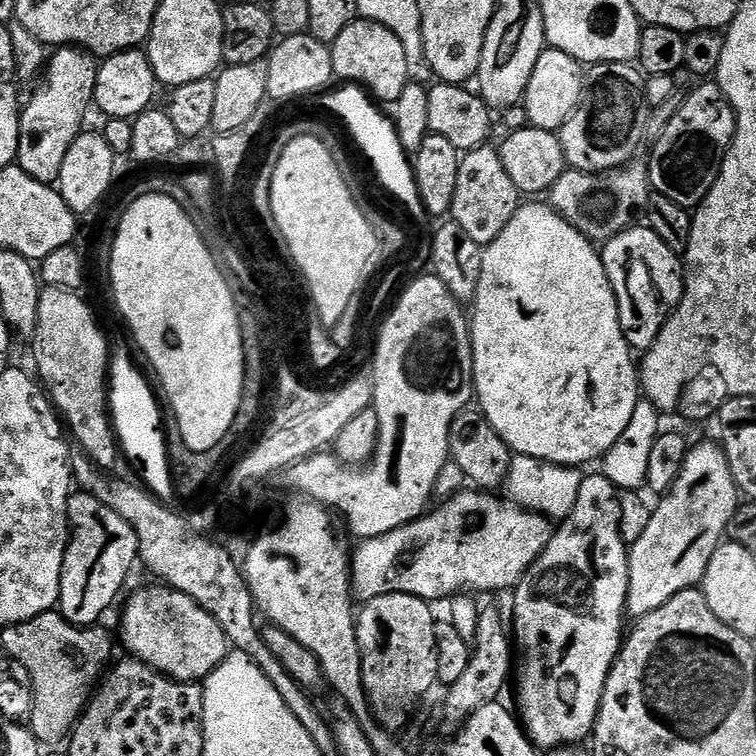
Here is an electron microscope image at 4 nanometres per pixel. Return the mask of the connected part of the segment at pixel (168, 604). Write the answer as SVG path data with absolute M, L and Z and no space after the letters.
M156 586L160 588L140 588L128 600L128 605L124 608L124 621L120 624L120 636L124 639L124 644L128 647L127 655L129 657L146 662L150 667L156 668L159 672L170 677L171 680L186 680L189 682L202 682L211 674L214 669L224 660L230 651L230 645L226 637L222 634L222 626L218 626L218 622L214 622L214 618L210 618L210 614L206 614L206 610L202 610L202 606L198 606L198 602L194 602L186 594L175 591L167 586Z

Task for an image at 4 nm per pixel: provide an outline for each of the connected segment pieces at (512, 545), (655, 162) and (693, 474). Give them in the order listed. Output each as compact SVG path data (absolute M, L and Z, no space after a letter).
M468 491L472 492L454 493L449 500L442 501L440 505L437 503L414 522L398 530L390 530L390 534L359 541L355 545L356 553L353 551L350 556L350 588L355 599L367 602L382 594L397 592L437 602L447 601L465 590L476 593L515 589L530 566L534 566L536 559L546 550L546 546L550 546L550 538L554 534L553 521L539 512L520 507L510 498L499 500L491 491Z
M704 82L701 88L696 88L688 97L683 97L674 118L665 126L662 135L655 137L652 148L652 157L646 160L648 166L648 183L652 185L655 195L670 198L670 202L678 202L678 206L689 210L699 208L700 203L710 194L714 182L720 173L720 167L724 161L728 147L732 145L732 139L736 133L736 114L732 111L732 105L724 97L724 91L715 82Z
M719 443L700 444L689 447L686 462L682 462L682 470L674 482L671 492L659 497L660 505L652 508L650 526L642 533L638 542L630 545L628 554L628 607L627 615L639 618L666 606L674 594L682 594L682 590L697 587L706 574L706 566L714 554L714 550L725 539L728 523L734 518L736 509L742 500L742 493L737 488L728 459Z

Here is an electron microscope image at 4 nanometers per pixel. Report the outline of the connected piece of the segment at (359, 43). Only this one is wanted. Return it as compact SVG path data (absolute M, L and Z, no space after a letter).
M357 18L352 21L342 34L331 44L332 74L337 81L347 82L367 90L377 101L385 100L390 106L406 90L408 85L408 67L406 66L406 50L402 50L402 42L394 38L386 26L375 24L373 20Z

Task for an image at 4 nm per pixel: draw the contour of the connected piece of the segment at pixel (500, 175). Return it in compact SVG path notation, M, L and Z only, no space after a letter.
M485 146L463 153L450 213L451 223L462 226L474 242L486 246L494 242L502 230L506 230L521 203L522 193L516 189L514 182L510 182L510 174L506 174L506 166L502 166L502 158L495 147Z

